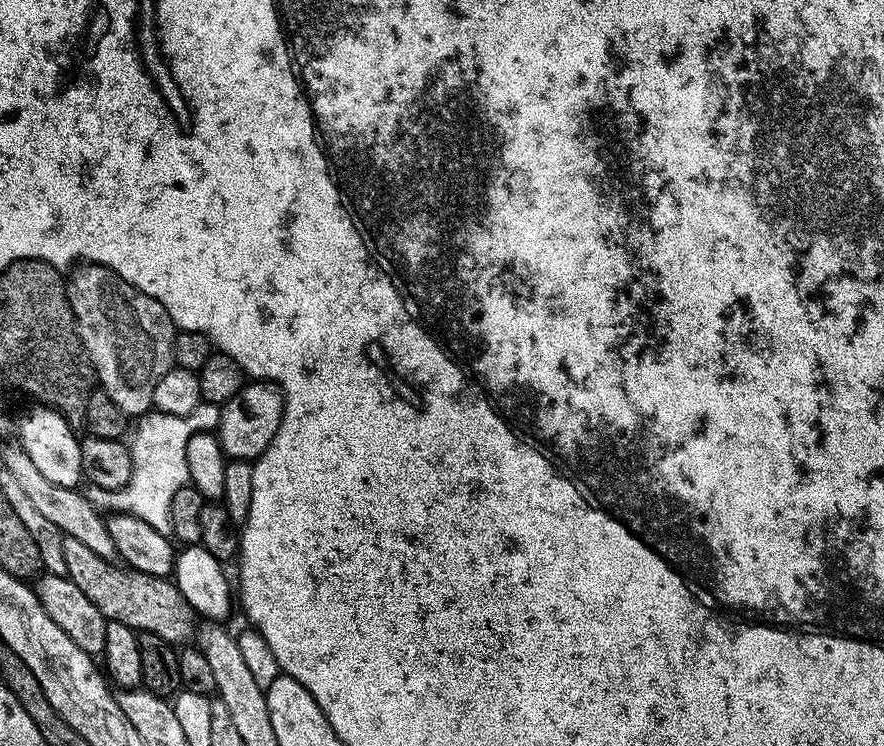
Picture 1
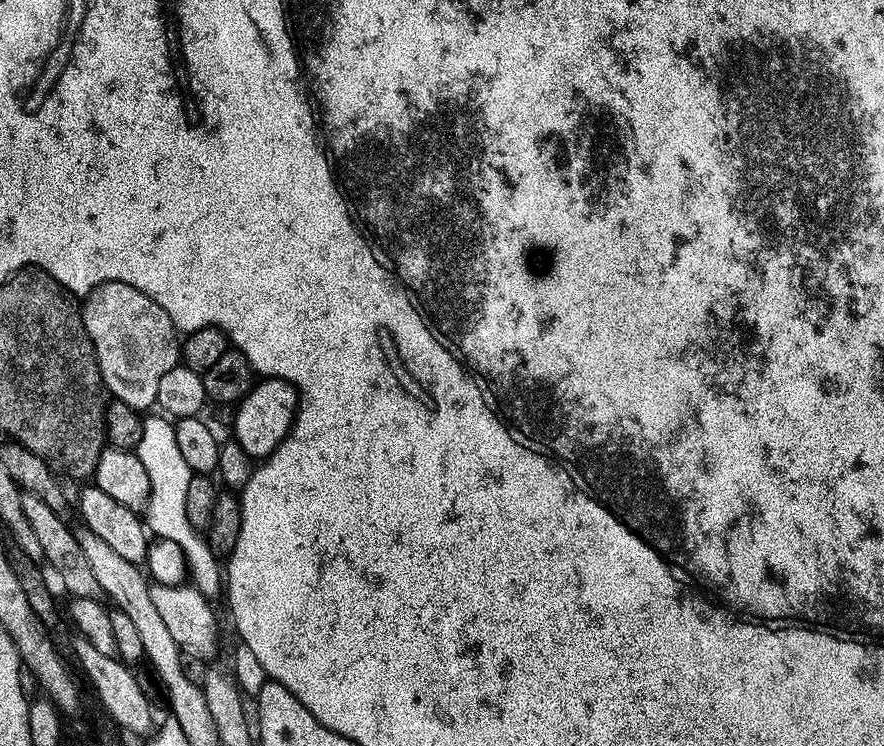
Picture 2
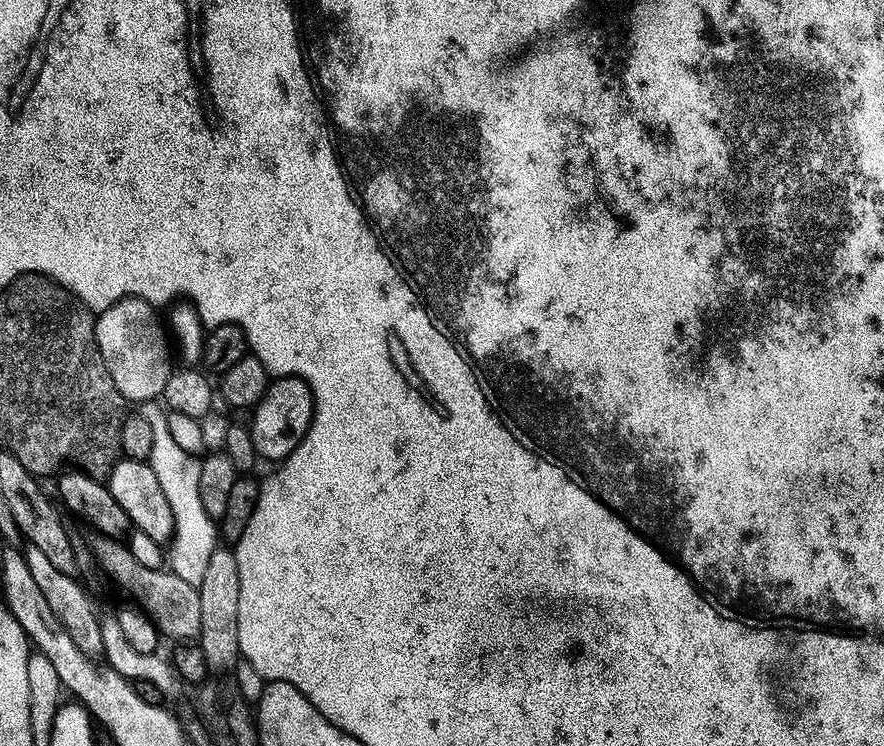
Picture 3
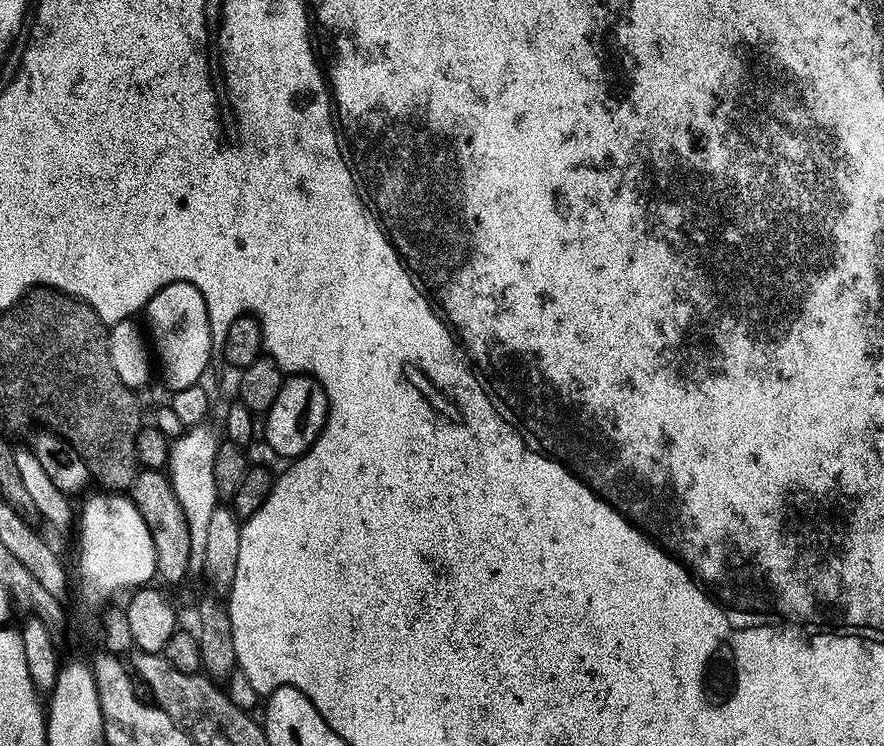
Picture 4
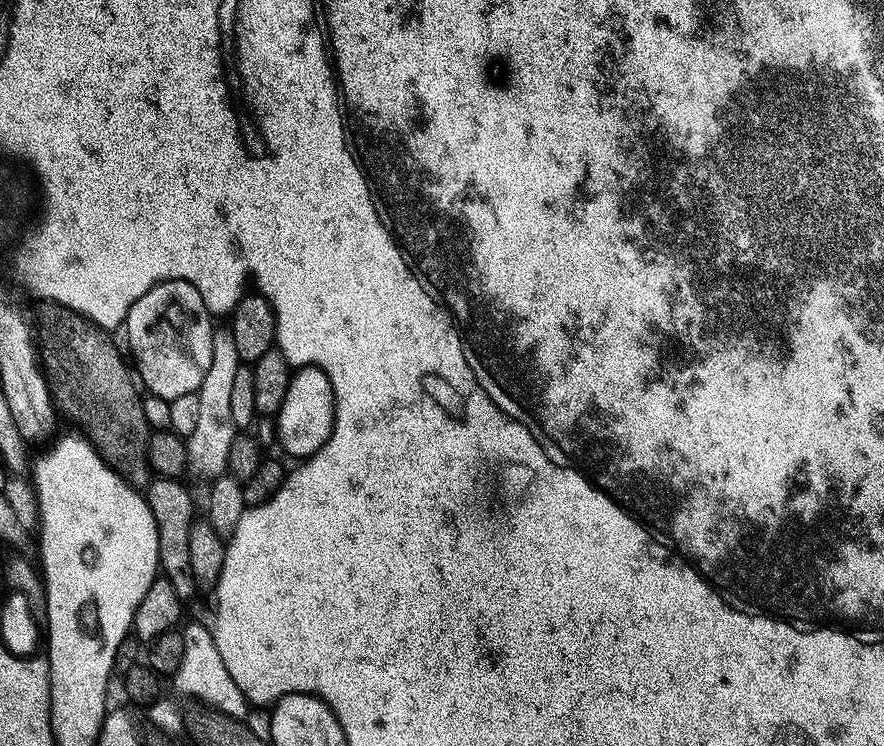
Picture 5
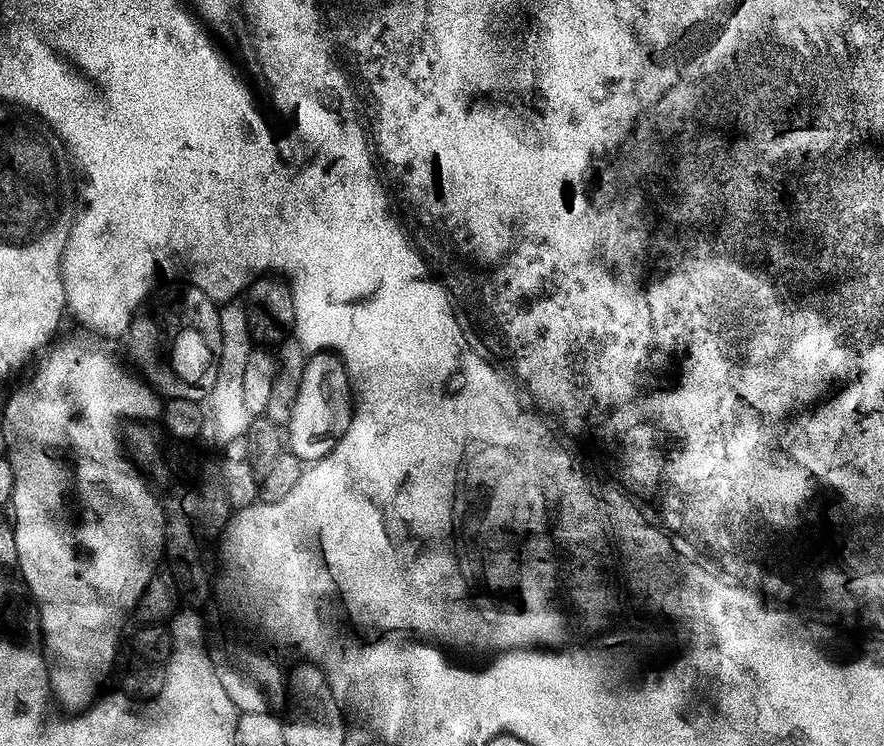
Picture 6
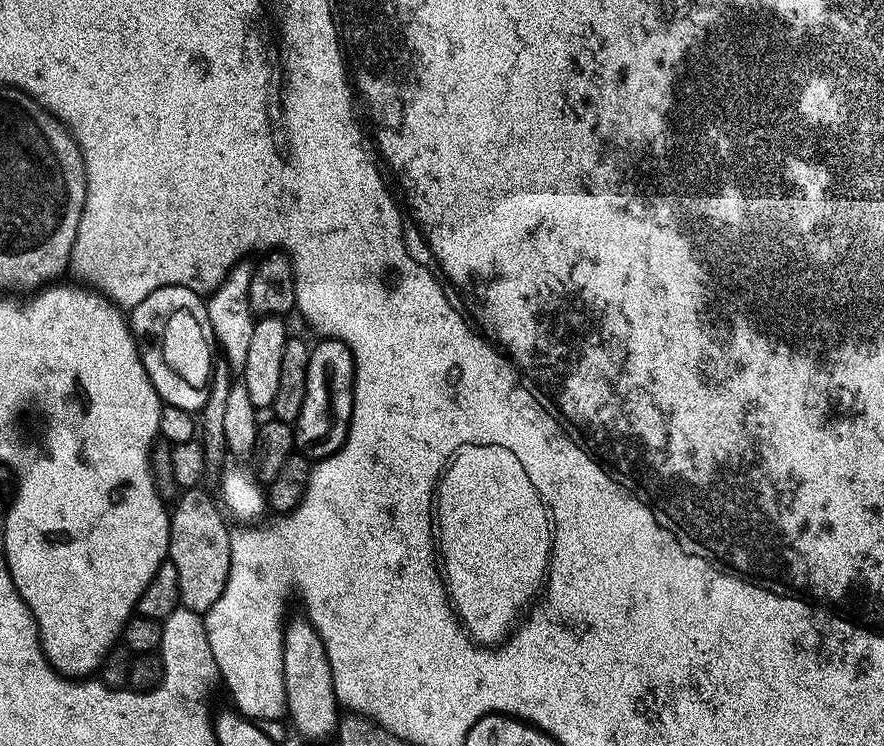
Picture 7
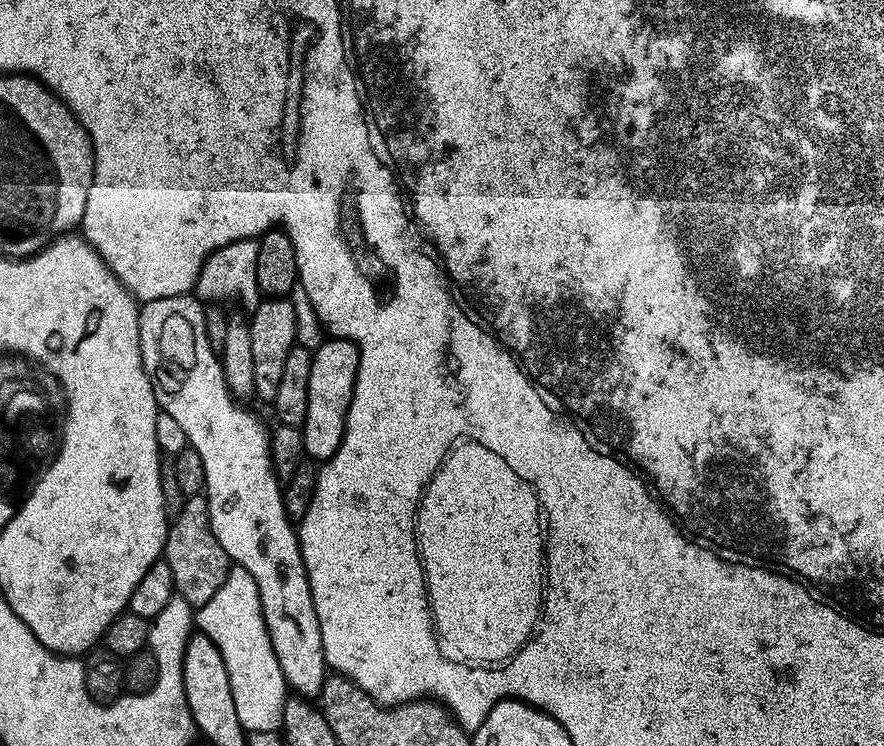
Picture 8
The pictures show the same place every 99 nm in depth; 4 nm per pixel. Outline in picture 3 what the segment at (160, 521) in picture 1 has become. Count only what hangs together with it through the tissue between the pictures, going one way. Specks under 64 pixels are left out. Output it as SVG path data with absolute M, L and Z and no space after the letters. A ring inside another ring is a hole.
M145 403L142 414L146 422L150 422L154 434L154 450L150 457L150 463L154 474L158 474L158 483L162 485L162 494L166 494L166 502L170 502L170 514L174 516L174 534L170 551L166 560L170 563L170 571L178 574L182 582L190 582L190 586L199 588L202 582L202 574L206 574L206 565L210 562L210 554L218 546L217 525L202 510L202 498L198 495L198 470L200 460L195 455L182 450L170 436L167 429L166 412L159 403Z

